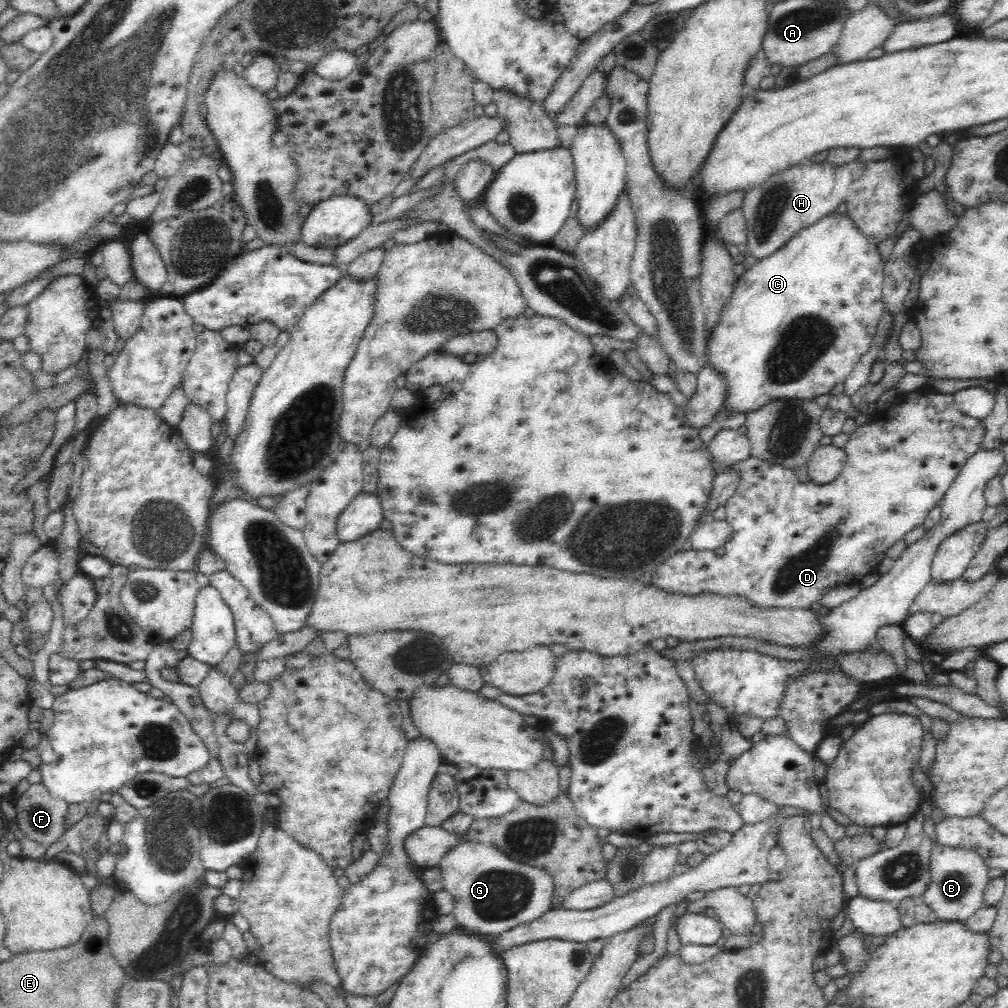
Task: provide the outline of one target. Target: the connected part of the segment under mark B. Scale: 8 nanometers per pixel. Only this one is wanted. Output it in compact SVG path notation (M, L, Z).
M932 844L930 850L930 882L922 892L920 902L930 907L938 921L965 921L987 906L984 902L985 886L992 880L990 867L975 850L961 846Z

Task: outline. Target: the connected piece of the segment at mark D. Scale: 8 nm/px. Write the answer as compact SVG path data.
M910 392L898 396L898 401L894 401L885 409L876 410L870 422L858 426L849 434L848 442L845 444L846 462L840 474L828 484L816 486L812 481L800 483L792 468L786 468L781 464L772 464L761 458L750 456L743 461L735 462L733 468L739 472L739 485L736 492L725 502L726 520L732 529L732 540L729 540L721 553L710 556L702 551L686 548L667 558L652 574L651 584L668 591L668 594L686 595L695 597L699 594L708 593L710 595L720 595L720 597L742 597L748 600L754 607L760 609L771 608L796 608L810 609L813 604L819 602L831 588L838 585L860 584L864 576L876 572L879 564L887 557L886 552L894 546L898 540L903 540L904 535L910 530L916 530L922 526L928 518L928 513L939 504L958 476L963 464L975 452L982 447L982 440L986 432L985 424L982 420L966 416L954 404L954 398L950 394L941 392Z

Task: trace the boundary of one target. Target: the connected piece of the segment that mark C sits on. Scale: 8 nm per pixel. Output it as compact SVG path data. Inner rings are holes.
M837 211L830 212L828 216L820 218L810 226L799 230L794 237L775 254L762 258L757 261L752 268L746 269L746 272L737 280L728 304L724 306L722 314L720 314L720 324L714 327L711 337L707 340L707 349L709 350L709 364L706 365L697 376L698 390L691 399L687 400L684 407L686 420L694 428L702 428L702 426L712 425L714 423L714 414L721 409L728 412L748 412L748 410L758 410L760 406L764 406L770 400L776 398L794 398L800 400L814 400L817 396L830 394L834 386L843 383L846 377L852 372L852 369L861 356L864 356L870 346L872 339L878 330L883 308L883 265L885 262L877 250L877 245L860 232L860 229L852 222L849 214L840 214Z

